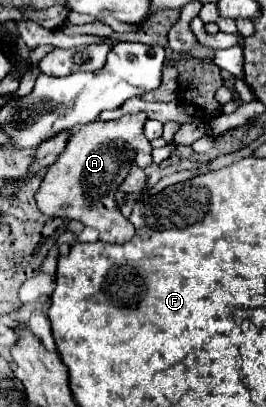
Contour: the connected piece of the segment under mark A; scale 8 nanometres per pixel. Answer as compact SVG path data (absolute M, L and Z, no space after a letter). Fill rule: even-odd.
M138 112L138 114L128 114L122 116L120 120L114 122L100 122L96 120L94 124L86 124L86 128L78 128L72 132L66 150L58 156L58 160L48 166L48 172L36 192L36 204L38 210L42 210L42 214L52 216L52 218L68 218L68 220L78 220L84 226L92 226L100 232L100 240L104 242L112 242L112 244L124 244L128 240L132 240L134 236L134 226L130 224L130 220L126 220L120 214L120 208L116 204L116 192L122 184L122 180L128 176L130 166L140 166L140 168L148 168L152 164L152 146L144 136L144 122L146 122L146 114Z

